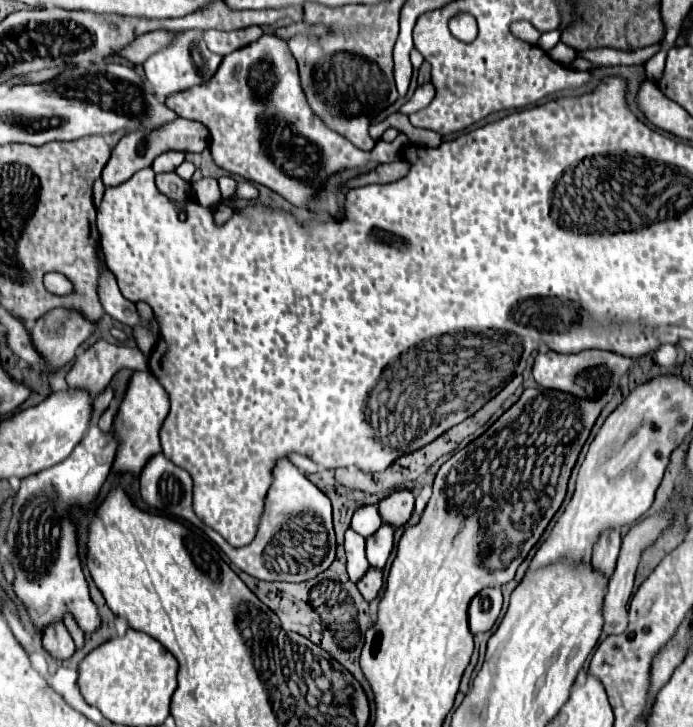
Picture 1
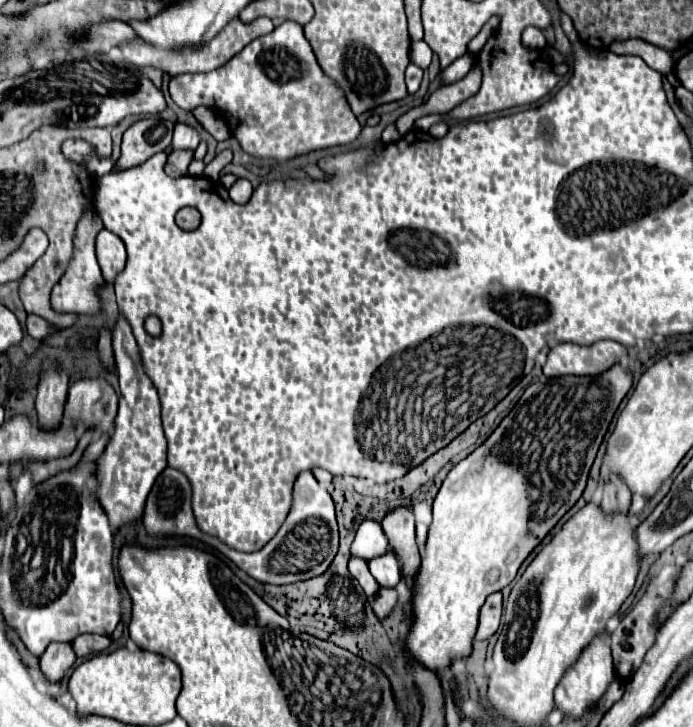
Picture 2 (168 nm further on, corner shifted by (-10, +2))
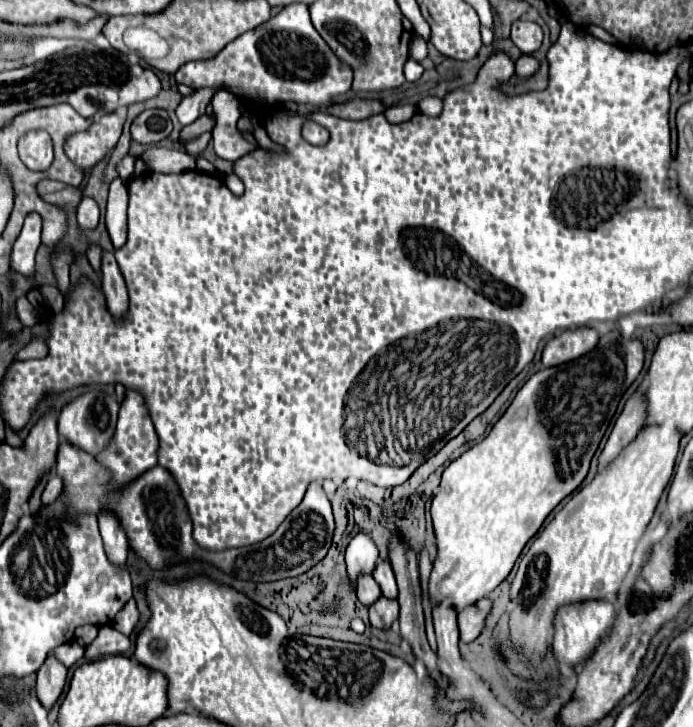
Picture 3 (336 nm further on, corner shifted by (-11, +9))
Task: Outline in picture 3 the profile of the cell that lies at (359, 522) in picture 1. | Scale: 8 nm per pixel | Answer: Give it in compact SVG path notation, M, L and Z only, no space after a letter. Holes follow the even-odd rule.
M360 531L346 549L346 567L350 581L356 583L358 575L372 573L372 569L376 567L376 559L378 559L378 545L366 531Z

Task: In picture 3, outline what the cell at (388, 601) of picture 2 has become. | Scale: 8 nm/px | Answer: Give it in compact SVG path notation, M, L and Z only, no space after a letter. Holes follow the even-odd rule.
M380 597L378 601L374 601L370 605L370 623L372 627L378 629L388 629L394 619L398 617L398 601L396 599L388 599L388 597Z

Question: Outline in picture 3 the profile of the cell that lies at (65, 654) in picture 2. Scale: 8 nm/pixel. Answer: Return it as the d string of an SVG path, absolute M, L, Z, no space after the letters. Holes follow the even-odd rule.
M48 657L44 665L38 669L36 691L38 691L38 699L44 709L50 709L60 697L64 683L66 683L66 673L68 673L66 665L58 661L56 657Z

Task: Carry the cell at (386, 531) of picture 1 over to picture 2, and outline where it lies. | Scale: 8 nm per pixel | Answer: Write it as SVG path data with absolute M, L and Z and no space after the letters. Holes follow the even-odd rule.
M387 550L385 556L373 558L369 562L369 570L375 576L375 580L379 582L379 586L383 586L383 588L395 588L399 584L399 580L401 580L399 560L391 550Z

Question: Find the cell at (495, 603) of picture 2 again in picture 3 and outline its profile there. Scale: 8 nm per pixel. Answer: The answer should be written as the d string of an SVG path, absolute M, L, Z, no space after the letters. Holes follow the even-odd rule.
M482 599L470 609L464 609L458 613L458 625L460 625L460 641L472 643L484 629L486 617L492 611L492 599Z

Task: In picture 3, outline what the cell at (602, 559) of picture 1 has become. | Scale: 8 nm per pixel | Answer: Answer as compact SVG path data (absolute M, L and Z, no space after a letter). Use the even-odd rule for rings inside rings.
M634 395L628 399L622 415L618 417L610 439L598 459L598 469L606 469L638 435L640 431L640 421L644 421L644 413L640 413L640 401L644 401L642 395Z

